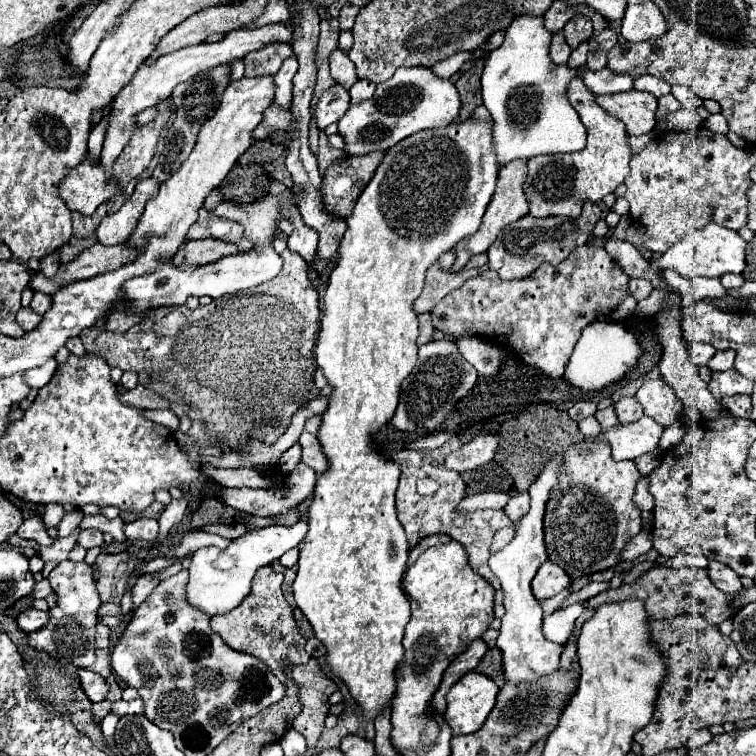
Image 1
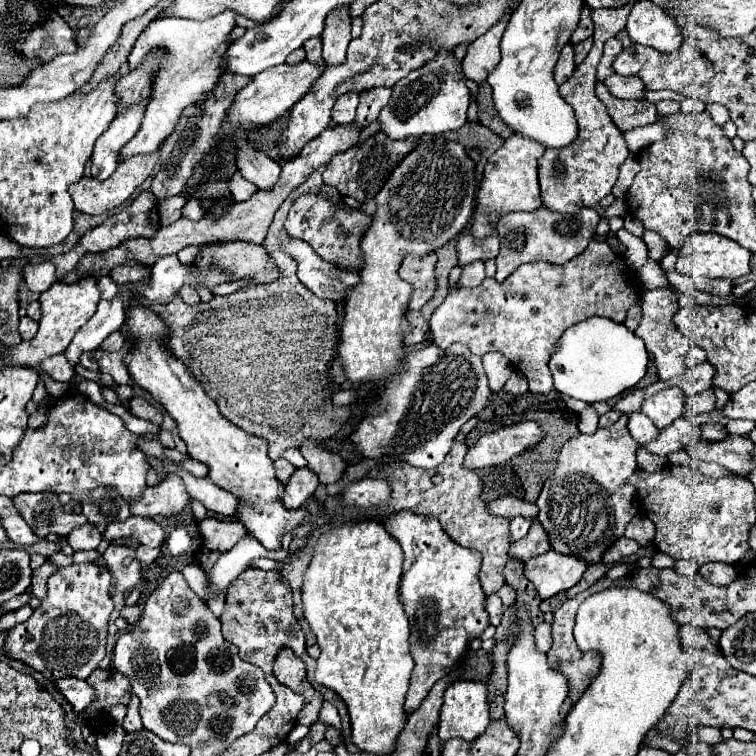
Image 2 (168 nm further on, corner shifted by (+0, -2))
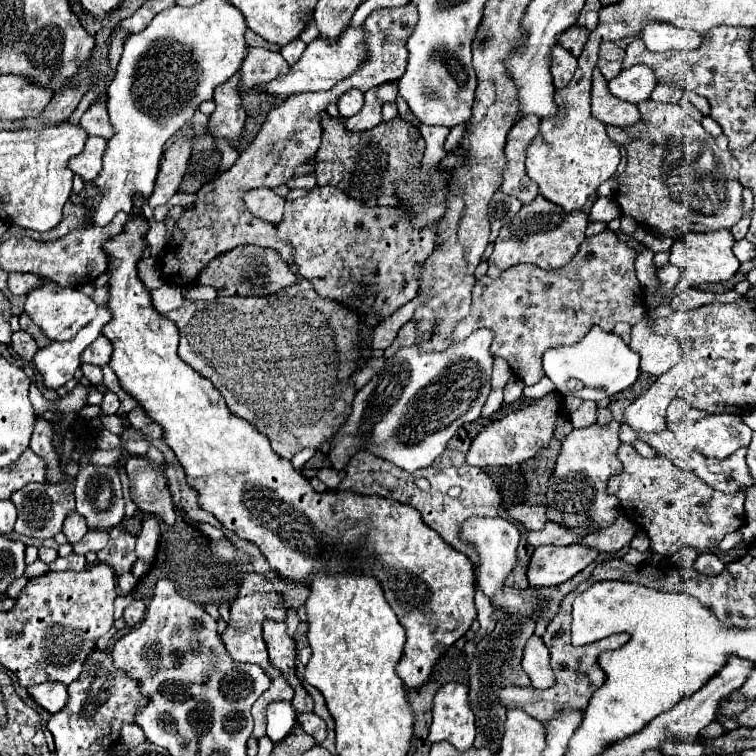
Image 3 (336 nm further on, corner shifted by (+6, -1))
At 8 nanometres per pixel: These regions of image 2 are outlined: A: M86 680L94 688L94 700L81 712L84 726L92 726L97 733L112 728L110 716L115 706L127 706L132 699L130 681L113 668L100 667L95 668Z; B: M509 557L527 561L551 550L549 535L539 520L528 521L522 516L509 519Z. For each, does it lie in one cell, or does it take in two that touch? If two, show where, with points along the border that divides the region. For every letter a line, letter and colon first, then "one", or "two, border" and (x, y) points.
A: one
B: two, border (531, 521), (526, 535), (511, 543)

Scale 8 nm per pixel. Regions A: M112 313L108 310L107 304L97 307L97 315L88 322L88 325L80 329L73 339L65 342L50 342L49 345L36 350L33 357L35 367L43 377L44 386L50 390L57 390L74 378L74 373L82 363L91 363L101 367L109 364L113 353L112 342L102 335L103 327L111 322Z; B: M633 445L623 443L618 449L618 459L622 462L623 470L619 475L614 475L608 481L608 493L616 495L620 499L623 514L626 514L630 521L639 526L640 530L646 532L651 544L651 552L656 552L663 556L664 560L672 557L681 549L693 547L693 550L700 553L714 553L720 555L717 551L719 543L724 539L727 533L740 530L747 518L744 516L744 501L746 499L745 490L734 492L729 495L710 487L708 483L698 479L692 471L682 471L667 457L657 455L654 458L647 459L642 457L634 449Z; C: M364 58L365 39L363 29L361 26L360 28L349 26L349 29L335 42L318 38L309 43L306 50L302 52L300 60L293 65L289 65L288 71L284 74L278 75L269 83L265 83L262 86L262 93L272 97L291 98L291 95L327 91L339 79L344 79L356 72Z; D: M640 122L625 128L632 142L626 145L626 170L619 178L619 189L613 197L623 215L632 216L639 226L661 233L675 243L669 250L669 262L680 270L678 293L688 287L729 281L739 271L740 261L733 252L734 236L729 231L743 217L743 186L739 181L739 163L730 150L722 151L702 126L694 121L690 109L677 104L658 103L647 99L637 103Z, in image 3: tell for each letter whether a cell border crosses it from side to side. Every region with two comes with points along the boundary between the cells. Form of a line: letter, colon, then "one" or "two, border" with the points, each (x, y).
A: two, border (101, 334), (81, 353), (80, 359), (82, 362)
B: one
C: one
D: two, border (728, 229), (720, 228), (710, 232), (690, 231), (681, 235), (675, 242)

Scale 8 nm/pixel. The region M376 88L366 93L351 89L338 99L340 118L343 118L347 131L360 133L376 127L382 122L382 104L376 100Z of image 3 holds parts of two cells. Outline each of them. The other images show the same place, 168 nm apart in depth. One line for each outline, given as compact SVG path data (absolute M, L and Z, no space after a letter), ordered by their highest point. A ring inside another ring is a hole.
M372 88L365 93L364 106L361 111L356 113L356 116L348 119L343 119L344 128L347 131L360 133L376 127L382 122L382 104L376 100L376 88Z
M351 89L343 93L337 102L340 118L348 119L356 116L356 113L364 106L364 101L365 93L360 90Z

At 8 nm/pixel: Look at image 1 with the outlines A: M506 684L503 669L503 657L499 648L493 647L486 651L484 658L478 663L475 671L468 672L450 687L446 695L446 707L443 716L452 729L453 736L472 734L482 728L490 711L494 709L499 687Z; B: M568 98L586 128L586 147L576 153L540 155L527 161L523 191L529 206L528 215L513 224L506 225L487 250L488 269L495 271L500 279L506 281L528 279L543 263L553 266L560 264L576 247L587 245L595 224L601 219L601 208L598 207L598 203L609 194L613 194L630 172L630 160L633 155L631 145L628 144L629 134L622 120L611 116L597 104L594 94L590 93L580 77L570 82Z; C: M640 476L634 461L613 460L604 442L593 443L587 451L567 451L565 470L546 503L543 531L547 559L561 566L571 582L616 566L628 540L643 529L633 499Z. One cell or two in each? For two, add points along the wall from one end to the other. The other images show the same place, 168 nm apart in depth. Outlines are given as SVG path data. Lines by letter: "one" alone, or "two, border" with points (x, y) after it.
A: two, border (475, 671), (477, 670), (487, 675), (498, 687)
B: two, border (597, 203), (587, 201), (576, 217), (566, 215), (534, 217), (528, 215)
C: one

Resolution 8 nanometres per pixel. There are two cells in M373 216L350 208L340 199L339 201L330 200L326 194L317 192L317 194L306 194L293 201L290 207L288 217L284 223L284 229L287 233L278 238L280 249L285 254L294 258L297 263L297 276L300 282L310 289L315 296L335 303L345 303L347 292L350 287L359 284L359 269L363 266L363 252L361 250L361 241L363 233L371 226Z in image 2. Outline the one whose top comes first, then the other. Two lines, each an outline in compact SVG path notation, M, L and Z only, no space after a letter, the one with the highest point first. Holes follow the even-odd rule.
M306 194L293 201L288 217L284 223L284 229L289 237L304 240L313 249L315 254L322 260L341 269L349 269L359 273L363 266L363 252L361 241L363 233L371 226L373 216L350 208L340 199L339 201L330 200L326 194Z
M285 234L278 238L278 242L280 249L296 260L300 282L318 298L345 303L350 287L361 281L359 273L335 267L319 258L304 240Z

